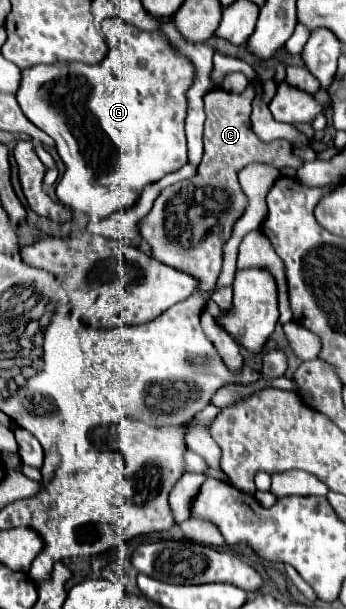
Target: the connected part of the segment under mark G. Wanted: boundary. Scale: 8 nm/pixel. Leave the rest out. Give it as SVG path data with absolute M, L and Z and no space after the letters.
M108 17L102 21L102 33L110 49L102 63L30 67L20 73L16 101L24 115L56 141L58 155L66 165L66 173L56 185L60 201L76 211L106 219L114 211L134 205L146 185L180 169L188 161L184 135L186 91L194 83L196 69L186 55L172 47L162 31L140 31L122 19Z

